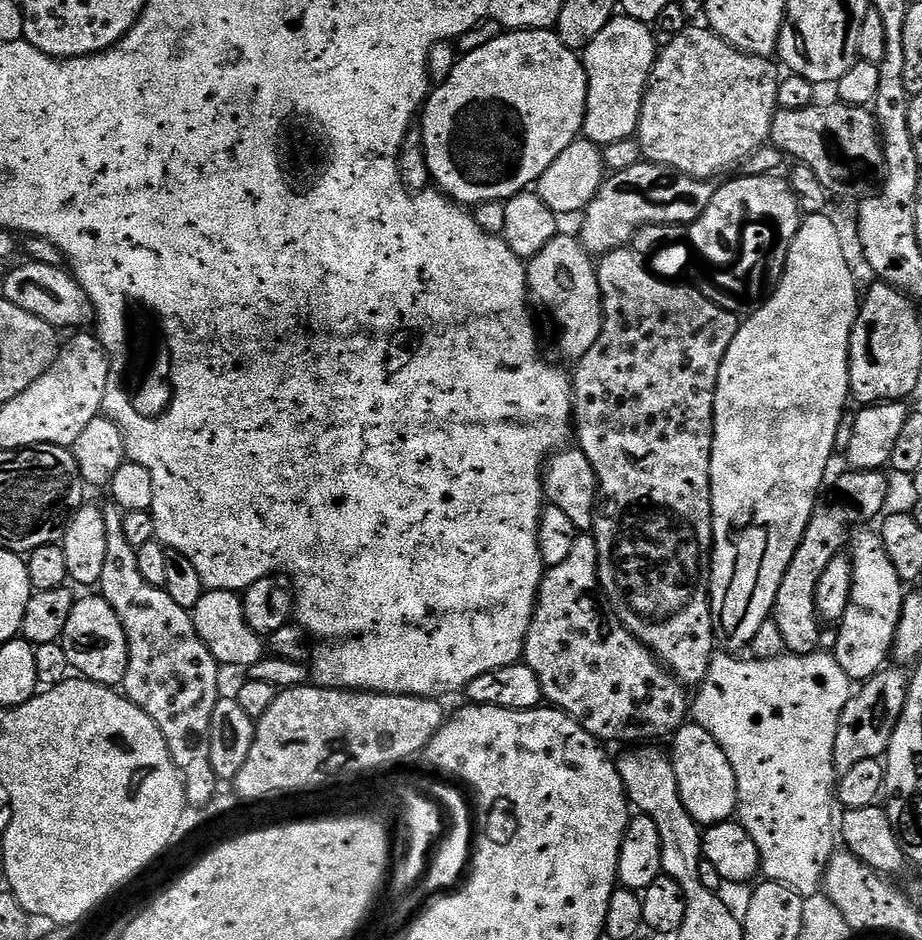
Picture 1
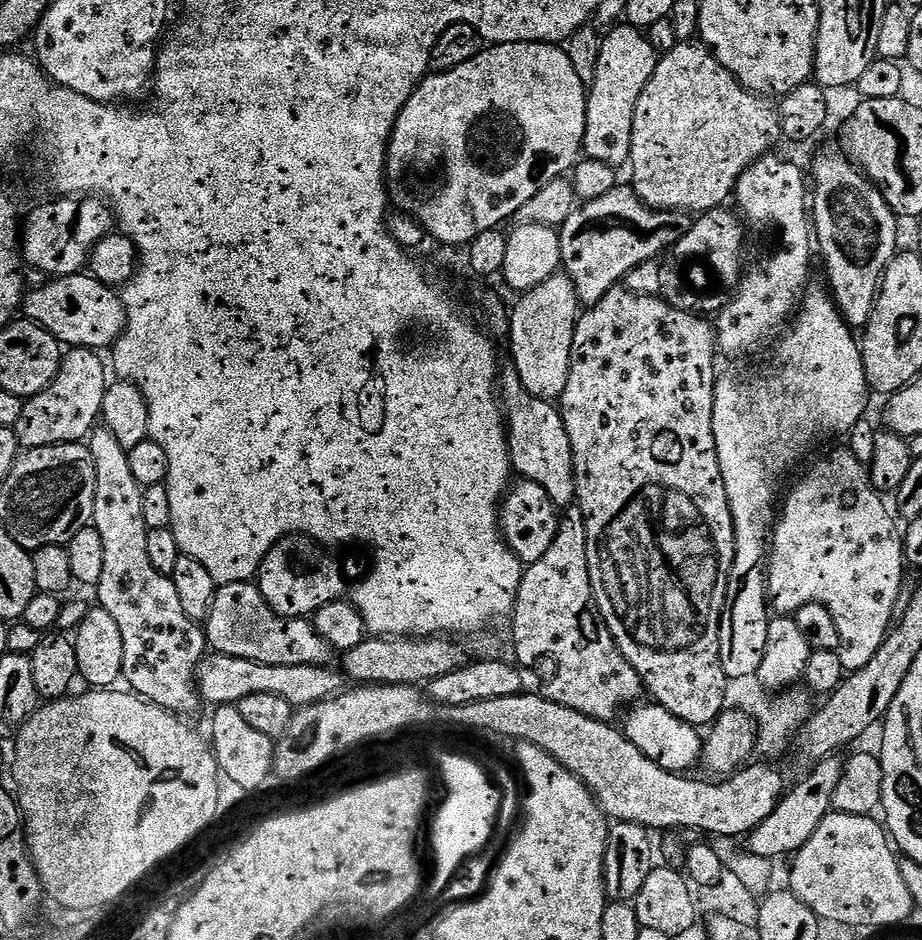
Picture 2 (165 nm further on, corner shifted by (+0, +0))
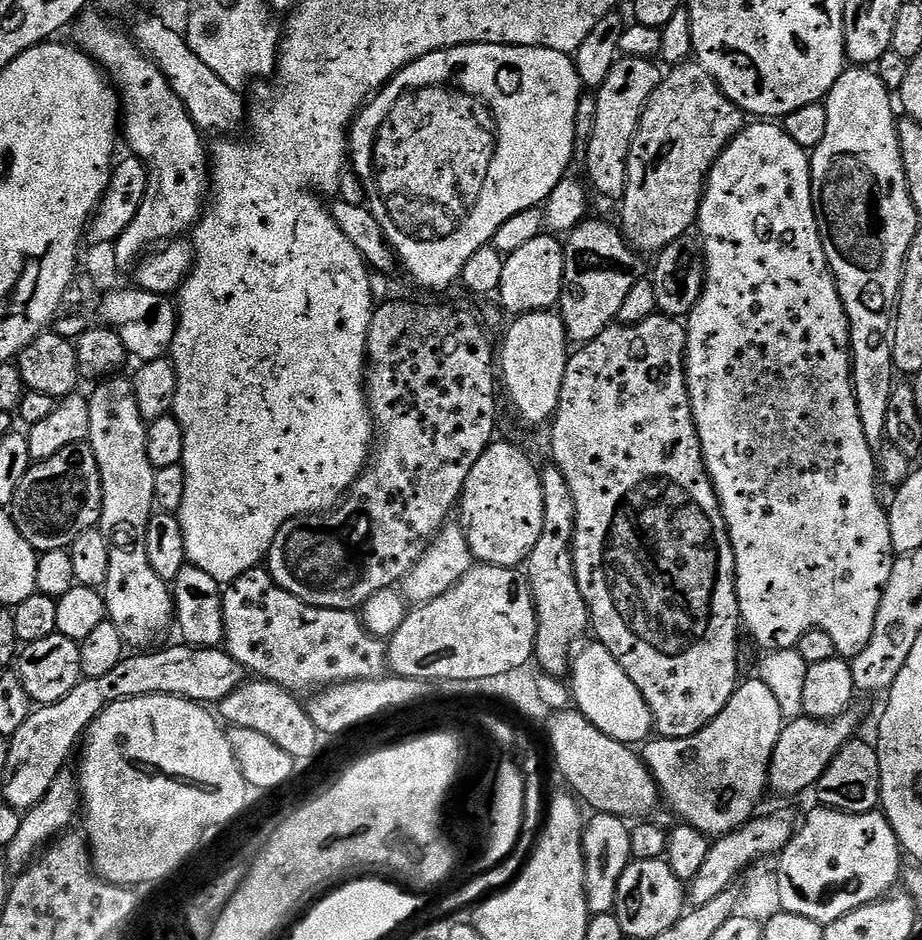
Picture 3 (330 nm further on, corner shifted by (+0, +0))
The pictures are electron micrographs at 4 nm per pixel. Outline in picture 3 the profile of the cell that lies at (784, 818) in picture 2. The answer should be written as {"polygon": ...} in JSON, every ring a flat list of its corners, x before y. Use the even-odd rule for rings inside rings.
{"polygon":[[776,812,773,816,757,815,755,818,737,828,734,832,727,832,725,836,712,840,710,854,706,854,706,863,702,870,687,885,688,902,692,908,706,906,706,902,714,902,718,894,729,891,732,883,739,878,740,872,744,872,755,860,763,856,775,857,784,851,784,848,796,835,797,821,792,821,788,812]]}

